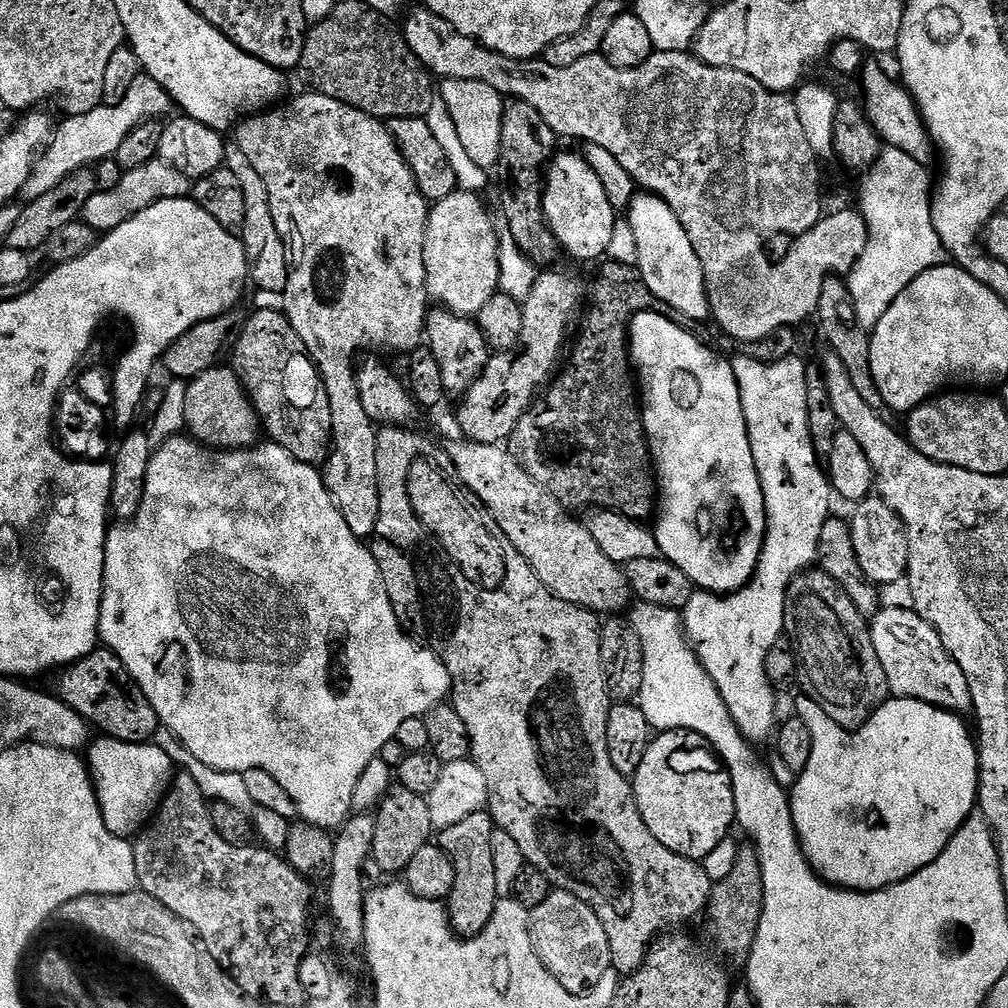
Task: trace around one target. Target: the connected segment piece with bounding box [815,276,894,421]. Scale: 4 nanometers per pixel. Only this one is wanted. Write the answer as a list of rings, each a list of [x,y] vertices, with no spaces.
[[[829,276],[822,286],[822,298],[818,298],[815,319],[820,320],[820,328],[828,339],[831,355],[842,358],[842,366],[846,366],[846,374],[850,374],[850,382],[854,382],[854,390],[862,394],[866,406],[874,410],[878,418],[886,421],[893,419],[892,407],[882,398],[878,386],[872,377],[870,370],[870,336],[865,329],[856,323],[856,307],[852,301],[852,295],[847,283],[839,276]]]

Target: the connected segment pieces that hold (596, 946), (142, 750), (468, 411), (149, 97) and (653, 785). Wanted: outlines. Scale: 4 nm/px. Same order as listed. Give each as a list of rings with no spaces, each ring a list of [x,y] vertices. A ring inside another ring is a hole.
[[[559,890],[551,892],[542,906],[531,909],[530,927],[538,958],[570,994],[582,996],[590,992],[602,974],[613,968],[610,938],[606,938],[606,930],[602,930],[598,914],[594,914],[594,910],[574,894]]]
[[[111,738],[96,739],[86,749],[86,763],[92,774],[92,785],[96,787],[96,797],[106,822],[106,830],[115,836],[135,837],[144,831],[172,787],[172,759],[154,742],[131,744]]]
[[[556,270],[541,271],[529,296],[522,301],[524,325],[514,355],[510,358],[509,353],[495,353],[484,367],[484,372],[459,401],[461,404],[458,404],[456,416],[464,431],[465,441],[503,445],[516,423],[537,399],[536,391],[553,379],[564,339],[568,336],[568,327],[580,308],[580,284],[568,272],[552,271]]]
[[[142,74],[134,78],[126,98],[117,104],[101,104],[100,107],[90,110],[86,114],[68,116],[64,121],[55,125],[52,139],[41,151],[36,165],[32,167],[28,181],[24,183],[22,196],[25,201],[37,200],[46,194],[46,190],[54,190],[58,182],[62,182],[70,174],[82,170],[85,166],[95,166],[101,160],[115,157],[118,146],[122,146],[122,138],[130,134],[138,125],[146,120],[163,121],[171,117],[174,112],[174,101],[170,94],[154,78]]]
[[[684,728],[661,731],[649,743],[646,758],[642,758],[642,766],[638,766],[631,786],[636,793],[636,805],[650,834],[654,834],[662,846],[688,860],[703,862],[719,843],[729,839],[728,831],[736,824],[734,786],[728,769],[696,732],[688,732]]]

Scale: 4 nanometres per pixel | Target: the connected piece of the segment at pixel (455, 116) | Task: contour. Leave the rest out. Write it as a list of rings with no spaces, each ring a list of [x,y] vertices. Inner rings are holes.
[[[454,78],[453,80],[445,79],[444,84],[439,85],[438,100],[446,104],[446,110],[450,112],[451,121],[458,132],[459,141],[462,142],[463,149],[470,154],[470,159],[478,166],[487,170],[494,169],[495,164],[501,163],[500,143],[502,142],[502,114],[504,113],[505,97],[501,96],[494,86],[486,86],[486,82],[470,82],[470,78]]]

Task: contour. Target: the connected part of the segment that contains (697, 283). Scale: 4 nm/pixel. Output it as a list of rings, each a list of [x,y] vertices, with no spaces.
[[[637,194],[633,196],[632,205],[627,208],[626,216],[628,228],[632,231],[632,240],[636,243],[634,264],[639,271],[643,287],[649,288],[665,304],[665,309],[673,308],[668,310],[677,317],[685,316],[680,317],[685,321],[707,321],[710,313],[702,262],[698,254],[694,254],[694,246],[682,222],[678,222],[678,214],[670,210],[670,206],[661,196]]]

